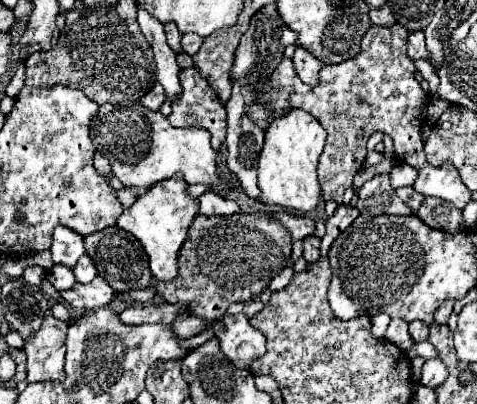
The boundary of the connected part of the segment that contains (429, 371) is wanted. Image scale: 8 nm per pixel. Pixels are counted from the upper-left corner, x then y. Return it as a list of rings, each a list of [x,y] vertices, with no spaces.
[[[428,359],[424,365],[422,365],[422,375],[420,375],[420,383],[426,385],[426,387],[438,387],[446,381],[446,367],[440,359]]]

